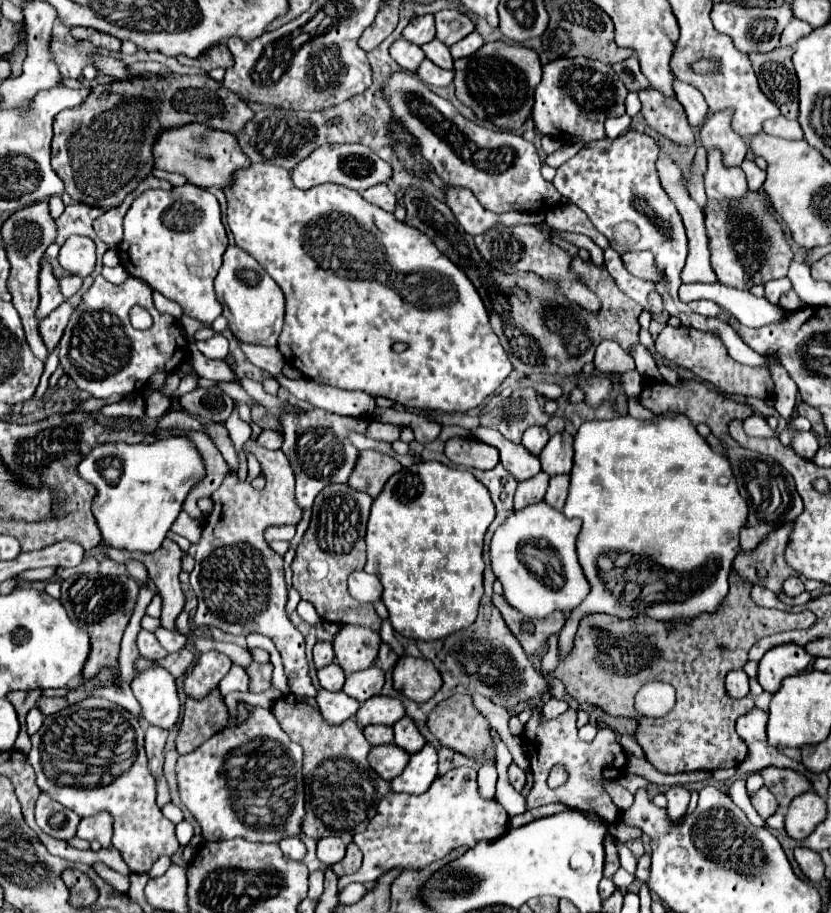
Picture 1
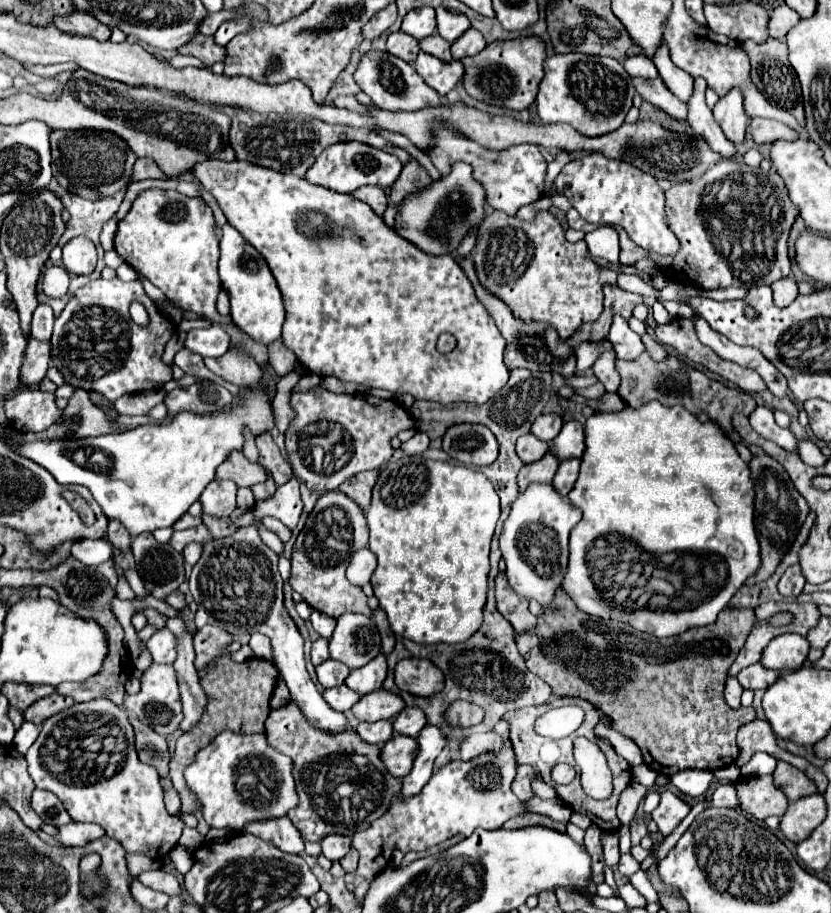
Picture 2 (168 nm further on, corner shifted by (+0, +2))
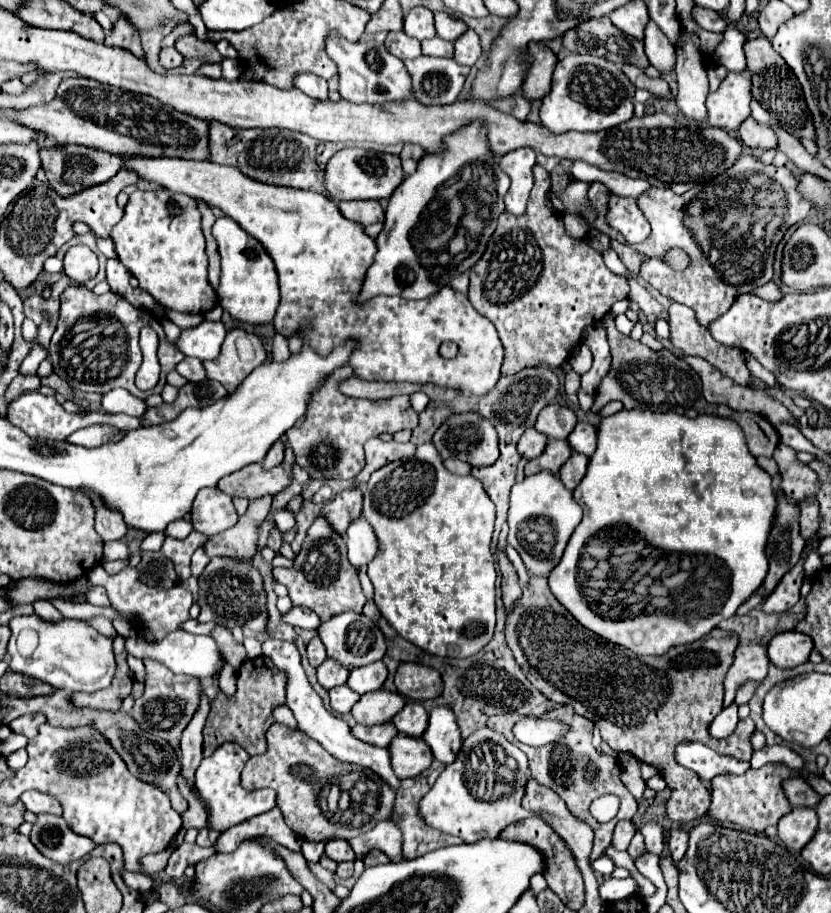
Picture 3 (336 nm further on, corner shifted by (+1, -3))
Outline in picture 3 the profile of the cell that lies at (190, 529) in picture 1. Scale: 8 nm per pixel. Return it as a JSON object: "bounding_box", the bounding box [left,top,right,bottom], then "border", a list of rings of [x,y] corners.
{"bounding_box":[164,520,192,538],"border":[[[176,520],[176,522],[168,524],[168,528],[164,532],[172,538],[186,538],[192,532],[192,524],[188,520]]]}

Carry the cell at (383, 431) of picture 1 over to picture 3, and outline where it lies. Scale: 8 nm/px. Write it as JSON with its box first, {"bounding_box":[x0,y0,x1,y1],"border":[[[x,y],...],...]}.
{"bounding_box":[518,428,548,460],"border":[[[528,428],[522,438],[518,440],[518,452],[526,458],[526,460],[532,460],[536,456],[542,454],[542,450],[546,448],[546,442],[548,438],[544,434],[540,434],[536,428]]]}

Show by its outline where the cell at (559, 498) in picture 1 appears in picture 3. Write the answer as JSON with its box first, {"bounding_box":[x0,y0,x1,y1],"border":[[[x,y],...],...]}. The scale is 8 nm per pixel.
{"bounding_box":[558,452,588,488],"border":[[[572,452],[570,460],[560,468],[558,476],[562,478],[562,482],[566,484],[566,488],[576,488],[578,482],[584,478],[586,474],[586,468],[588,468],[588,456],[586,454],[580,454],[580,452]]]}

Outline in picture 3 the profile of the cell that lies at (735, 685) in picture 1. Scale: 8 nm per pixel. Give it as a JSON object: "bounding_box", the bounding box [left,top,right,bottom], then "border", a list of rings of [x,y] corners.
{"bounding_box":[708,704,738,738],"border":[[[732,704],[730,708],[724,708],[716,718],[714,722],[710,724],[708,732],[712,738],[728,738],[734,730],[736,730],[736,724],[738,724],[738,706]]]}

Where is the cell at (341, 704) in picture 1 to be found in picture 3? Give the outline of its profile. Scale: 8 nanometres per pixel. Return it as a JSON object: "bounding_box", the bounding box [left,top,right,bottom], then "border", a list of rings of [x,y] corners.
{"bounding_box":[330,684,360,714],"border":[[[346,684],[330,690],[330,706],[338,714],[348,714],[352,710],[352,706],[358,702],[358,698],[360,696],[354,690],[350,690]]]}

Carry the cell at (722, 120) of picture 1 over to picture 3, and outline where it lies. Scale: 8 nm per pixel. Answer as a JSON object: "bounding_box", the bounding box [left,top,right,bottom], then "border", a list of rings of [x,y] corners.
{"bounding_box":[708,72,752,130],"border":[[[728,72],[716,92],[708,94],[708,122],[716,128],[738,130],[738,126],[750,116],[752,100],[750,72]]]}

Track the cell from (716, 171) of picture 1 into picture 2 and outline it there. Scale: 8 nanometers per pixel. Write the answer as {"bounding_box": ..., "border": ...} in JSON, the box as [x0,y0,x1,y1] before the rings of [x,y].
{"bounding_box":[687,79,737,159],"border":[[[695,79],[693,97],[689,99],[689,119],[687,123],[693,127],[693,131],[703,137],[713,151],[717,151],[723,159],[737,159],[735,145],[723,135],[721,127],[715,123],[711,109],[705,105],[705,79]]]}

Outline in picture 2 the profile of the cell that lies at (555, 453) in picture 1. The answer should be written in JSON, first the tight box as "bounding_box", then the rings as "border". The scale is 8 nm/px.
{"bounding_box":[549,421,585,459],"border":[[[567,421],[561,433],[551,441],[549,451],[559,459],[579,459],[585,451],[585,433],[579,421]]]}

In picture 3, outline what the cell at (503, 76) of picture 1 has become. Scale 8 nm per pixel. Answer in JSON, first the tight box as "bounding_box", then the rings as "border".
{"bounding_box":[524,42,558,100],"border":[[[532,42],[528,44],[528,54],[534,56],[532,68],[526,76],[524,82],[524,96],[528,100],[540,100],[550,92],[550,84],[552,84],[552,72],[558,64],[556,54],[542,42]]]}

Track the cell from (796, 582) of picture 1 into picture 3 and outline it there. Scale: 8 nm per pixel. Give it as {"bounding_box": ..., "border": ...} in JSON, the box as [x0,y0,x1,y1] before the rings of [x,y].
{"bounding_box":[762,560,804,614],"border":[[[800,560],[790,572],[786,572],[786,576],[780,580],[776,590],[766,598],[762,610],[770,614],[770,612],[786,612],[788,608],[792,608],[800,600],[802,580],[804,580],[804,568]]]}

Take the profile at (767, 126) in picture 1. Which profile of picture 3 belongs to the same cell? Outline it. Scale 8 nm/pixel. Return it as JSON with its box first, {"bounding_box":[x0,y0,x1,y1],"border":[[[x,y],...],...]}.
{"bounding_box":[738,116,776,150],"border":[[[752,116],[746,118],[746,120],[740,124],[738,134],[740,134],[742,142],[744,142],[748,148],[760,148],[760,150],[776,148],[776,134],[774,134],[768,126],[758,124]]]}

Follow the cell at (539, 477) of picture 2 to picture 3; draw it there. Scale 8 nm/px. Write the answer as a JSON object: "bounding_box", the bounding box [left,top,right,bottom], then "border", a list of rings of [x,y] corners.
{"bounding_box":[524,438,572,476],"border":[[[552,438],[552,440],[548,440],[544,452],[540,456],[532,458],[526,464],[524,474],[530,476],[530,474],[534,474],[538,470],[544,470],[544,468],[548,468],[552,472],[558,472],[560,466],[570,458],[570,454],[572,454],[572,448],[570,448],[570,444],[566,440],[554,440]]]}

